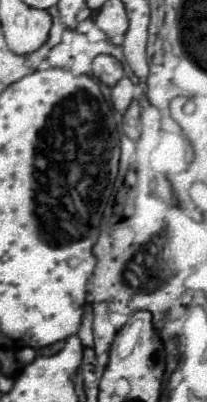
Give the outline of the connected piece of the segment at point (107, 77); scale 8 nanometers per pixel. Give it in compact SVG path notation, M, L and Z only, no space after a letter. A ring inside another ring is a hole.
M97 55L93 59L91 71L101 83L105 83L109 87L113 87L123 77L123 65L111 55Z

